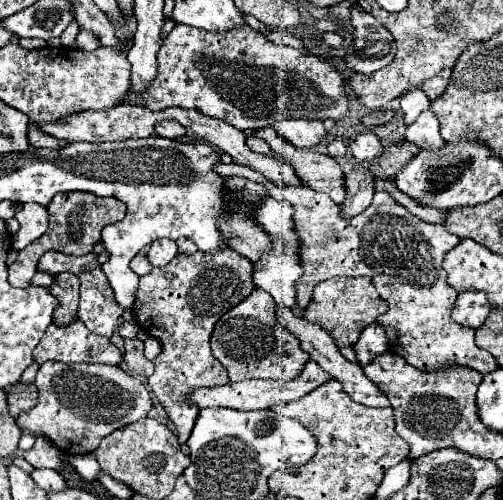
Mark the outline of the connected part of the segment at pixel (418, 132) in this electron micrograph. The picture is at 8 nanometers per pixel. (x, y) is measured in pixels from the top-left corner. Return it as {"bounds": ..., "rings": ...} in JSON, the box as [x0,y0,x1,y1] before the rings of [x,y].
{"bounds":[406,108,444,148],"rings":[[[432,108],[424,110],[416,122],[406,128],[406,140],[414,142],[418,148],[442,148],[444,140],[440,136],[440,122]]]}

